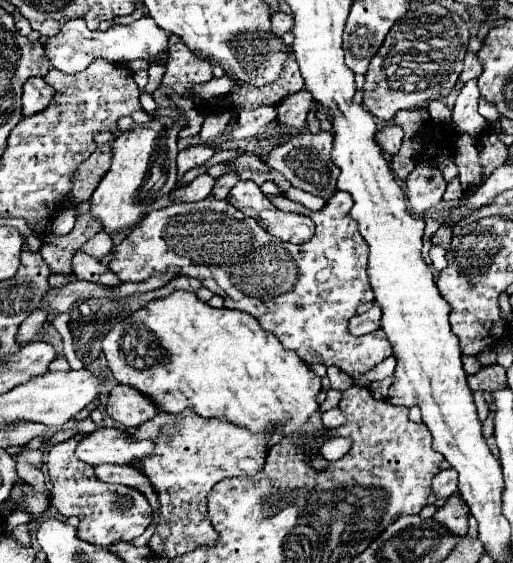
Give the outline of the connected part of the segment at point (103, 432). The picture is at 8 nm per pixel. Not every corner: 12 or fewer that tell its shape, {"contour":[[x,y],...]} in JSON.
{"contour":[[115,427],[85,435],[75,455],[83,463],[127,465],[153,451]]}

